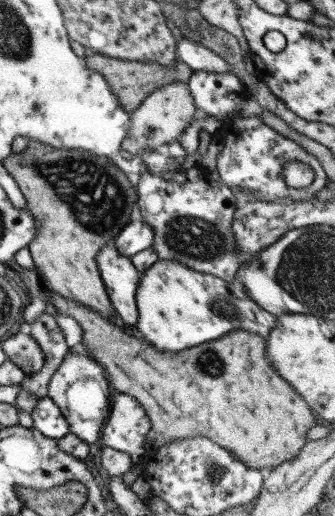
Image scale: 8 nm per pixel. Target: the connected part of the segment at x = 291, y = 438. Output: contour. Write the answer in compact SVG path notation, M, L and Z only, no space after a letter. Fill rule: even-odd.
M49 289L46 293L53 311L72 317L81 326L79 347L83 346L94 361L106 370L112 391L134 397L143 408L151 422L150 430L145 436L145 442L150 446L159 447L168 441L206 436L214 440L214 444L231 452L246 466L260 470L266 466L273 469L281 462L294 458L306 444L304 434L315 424L314 416L306 402L268 364L264 356L265 337L234 329L219 336L218 340L198 344L196 348L164 352L151 346L139 335L125 334L106 317L91 311L87 306Z

